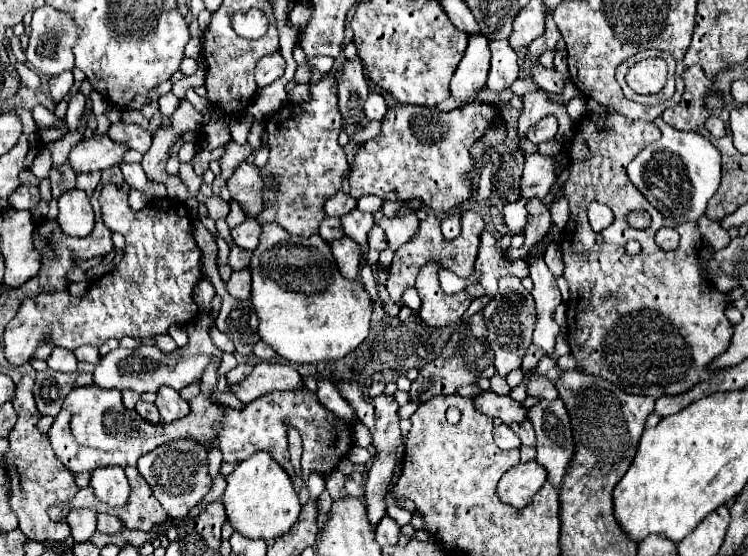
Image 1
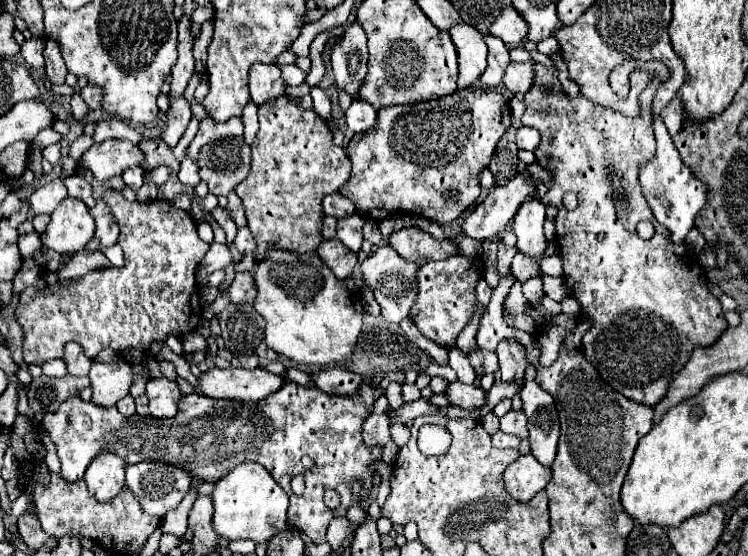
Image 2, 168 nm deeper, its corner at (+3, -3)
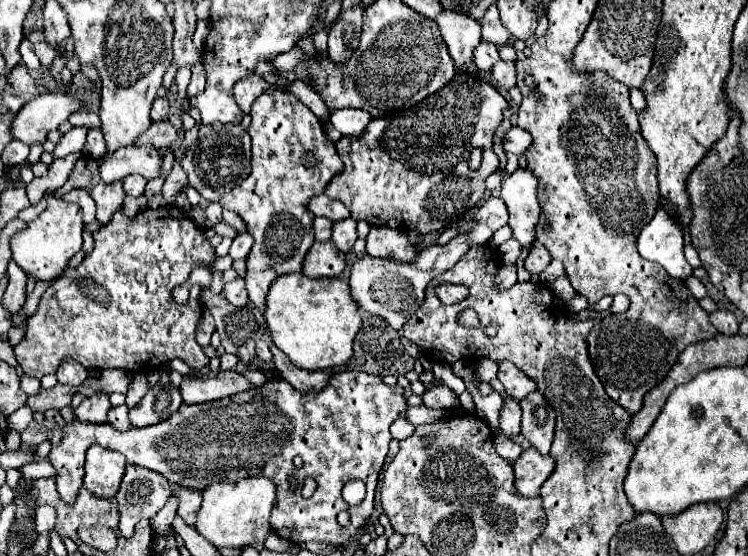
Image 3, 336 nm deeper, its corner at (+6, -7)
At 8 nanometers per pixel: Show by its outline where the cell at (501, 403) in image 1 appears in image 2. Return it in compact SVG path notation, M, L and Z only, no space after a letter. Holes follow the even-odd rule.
M461 381L449 383L445 389L445 397L451 405L461 409L479 409L485 403L485 391L475 385L465 385Z

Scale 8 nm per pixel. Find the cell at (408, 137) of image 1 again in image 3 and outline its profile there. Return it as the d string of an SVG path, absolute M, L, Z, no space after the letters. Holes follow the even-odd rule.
M458 71L448 85L418 105L388 113L388 117L372 119L358 137L342 137L336 143L336 149L344 161L344 171L328 183L326 195L342 201L350 209L354 221L366 221L372 227L394 227L404 231L418 229L420 233L456 227L456 223L482 199L486 177L498 169L498 157L492 151L492 137L504 119L506 109L508 101L490 83L476 75ZM476 147L482 149L482 163L478 169L470 169L470 155Z

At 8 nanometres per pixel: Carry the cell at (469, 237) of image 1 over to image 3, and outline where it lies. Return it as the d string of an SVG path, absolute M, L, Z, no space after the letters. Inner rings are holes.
M372 227L366 239L366 251L372 257L390 257L398 261L414 261L418 249L410 245L408 233L390 227Z

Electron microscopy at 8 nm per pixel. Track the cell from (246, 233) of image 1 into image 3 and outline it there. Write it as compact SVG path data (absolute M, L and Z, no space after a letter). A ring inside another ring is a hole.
M240 233L232 241L232 247L230 247L230 253L228 255L232 259L246 259L248 253L250 253L250 249L252 249L252 243L254 243L254 239L252 239L250 233Z

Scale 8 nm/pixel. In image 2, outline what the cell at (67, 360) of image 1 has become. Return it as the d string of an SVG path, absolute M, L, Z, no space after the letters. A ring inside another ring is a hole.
M63 359L49 361L47 365L43 365L43 375L47 375L47 377L65 377L67 375L65 361Z

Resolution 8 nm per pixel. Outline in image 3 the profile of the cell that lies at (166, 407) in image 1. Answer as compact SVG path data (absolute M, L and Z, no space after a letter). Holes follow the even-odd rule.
M156 383L148 389L142 401L134 409L130 409L130 423L134 427L156 425L160 421L166 421L170 415L174 415L180 403L182 403L182 395L176 387Z

